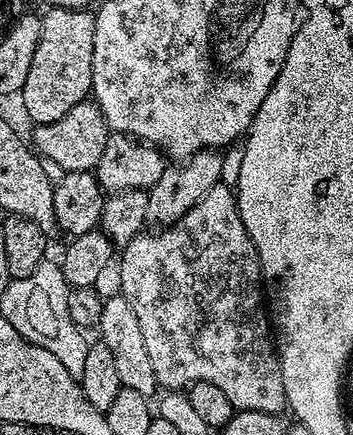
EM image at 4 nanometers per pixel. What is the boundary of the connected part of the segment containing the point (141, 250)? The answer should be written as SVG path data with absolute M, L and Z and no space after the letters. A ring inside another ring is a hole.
M221 182L218 183L201 202L192 206L192 210L185 212L175 224L155 232L158 232L155 236L143 234L132 238L132 242L124 245L116 268L118 266L118 280L122 283L120 295L128 298L128 303L131 304L132 310L136 313L136 318L140 318L140 331L144 333L148 359L152 362L152 370L156 370L159 385L166 390L185 390L196 382L212 382L212 386L220 386L220 390L224 390L224 394L228 394L228 402L232 402L232 406L236 410L281 413L287 407L286 395L284 394L282 367L278 361L276 340L272 335L272 320L268 315L267 305L264 303L262 267L258 261L256 246L252 242L248 230L244 230L244 222L240 222L240 210L238 209L238 197L235 189Z

